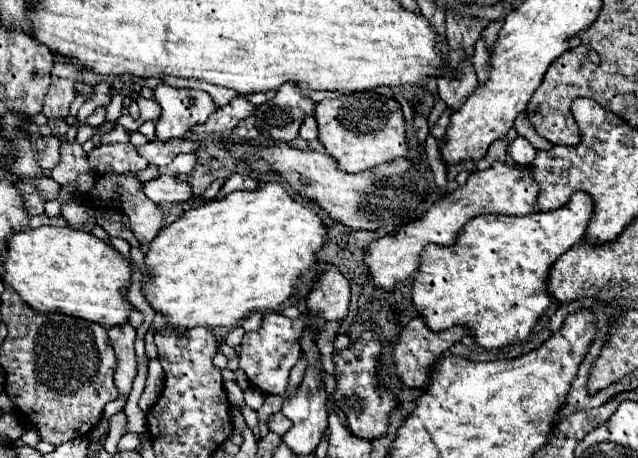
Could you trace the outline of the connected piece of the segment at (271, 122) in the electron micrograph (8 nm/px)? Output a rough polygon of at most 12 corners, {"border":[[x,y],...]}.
{"border":[[285,84],[233,130],[233,138],[287,142],[317,104]]}

